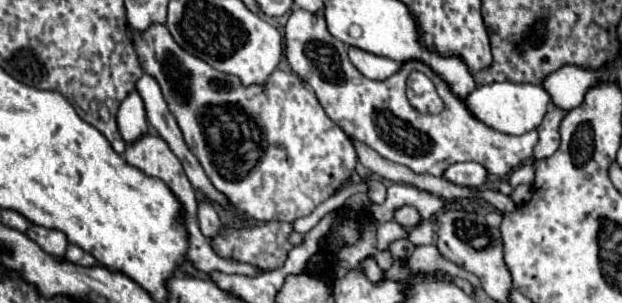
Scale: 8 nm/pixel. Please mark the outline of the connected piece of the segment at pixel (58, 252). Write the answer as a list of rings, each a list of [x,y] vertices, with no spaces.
[[[31,224],[29,230],[25,230],[25,236],[31,238],[41,250],[45,250],[47,254],[51,254],[53,258],[63,258],[65,256],[65,248],[67,248],[67,238],[65,234],[61,234],[59,230],[49,230],[37,224]]]

